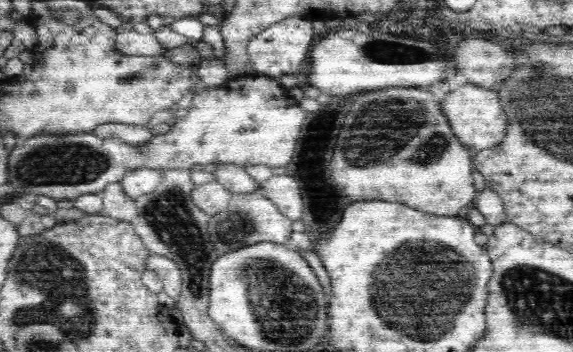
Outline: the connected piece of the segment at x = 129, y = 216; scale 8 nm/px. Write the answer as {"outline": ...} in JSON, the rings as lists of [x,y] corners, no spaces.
{"outline":[[[120,182],[109,184],[100,193],[100,196],[103,208],[97,215],[124,220],[128,223],[131,223],[139,215],[135,207],[135,200],[124,194],[124,188]]]}

